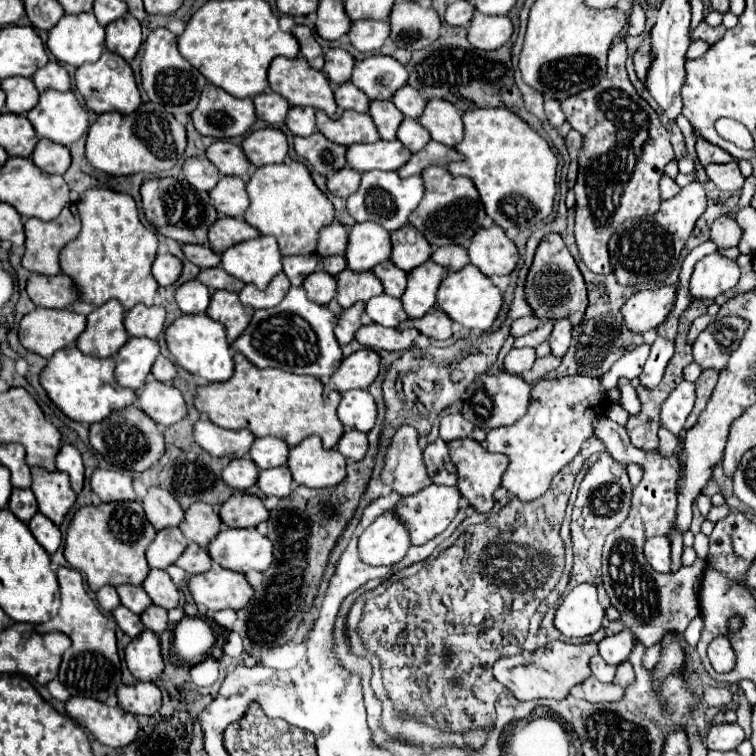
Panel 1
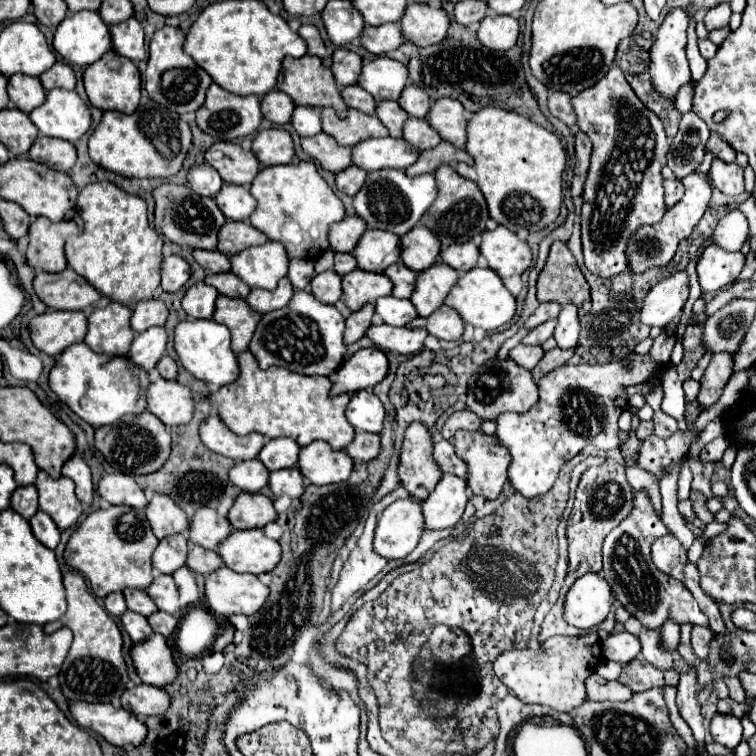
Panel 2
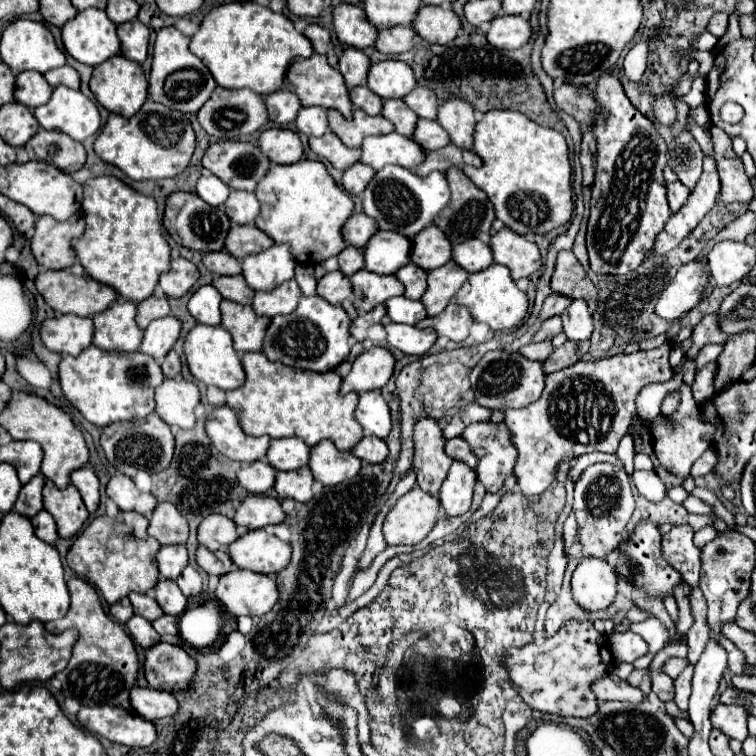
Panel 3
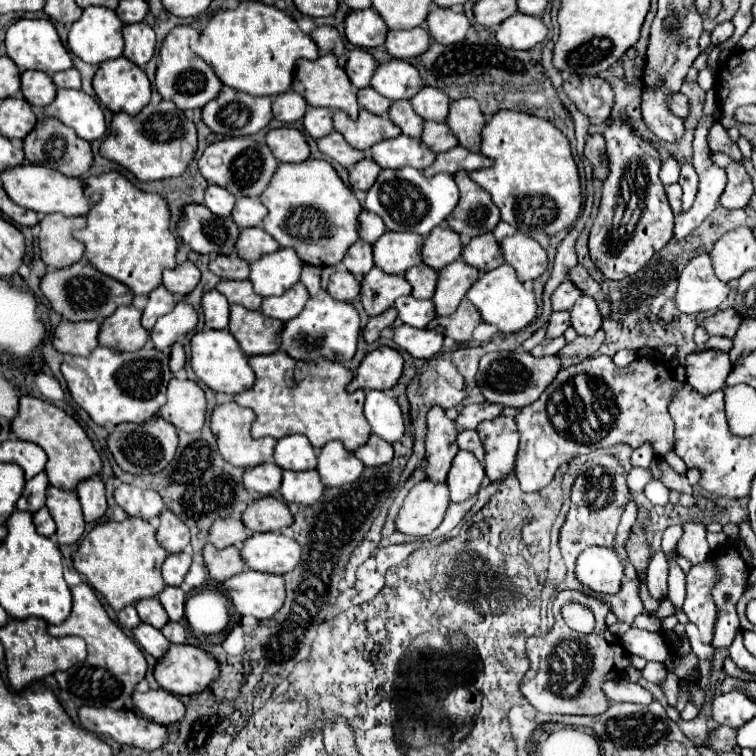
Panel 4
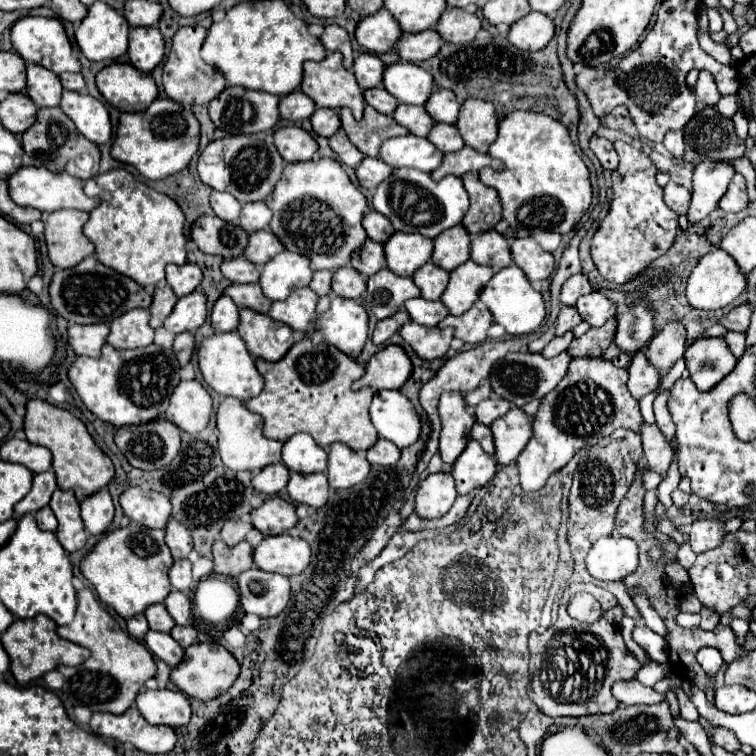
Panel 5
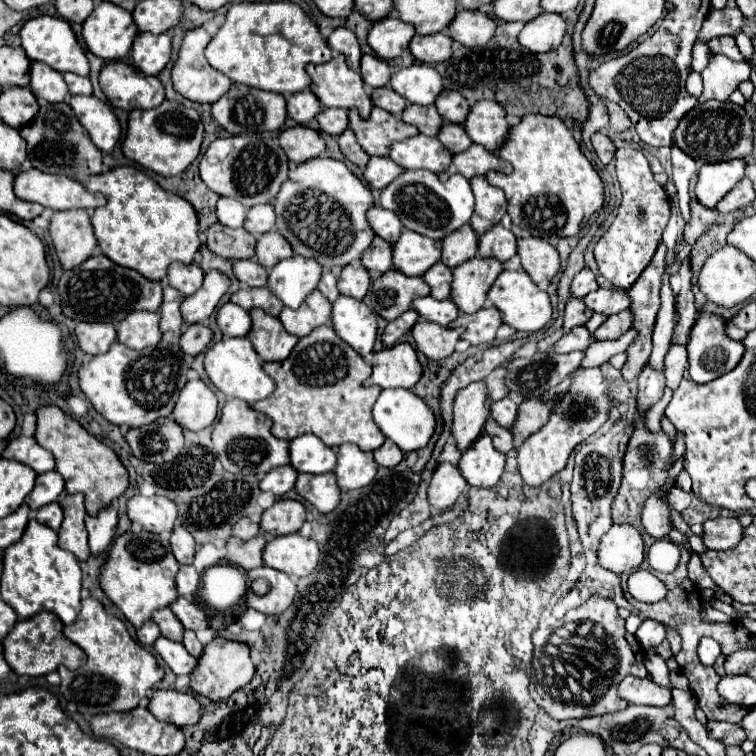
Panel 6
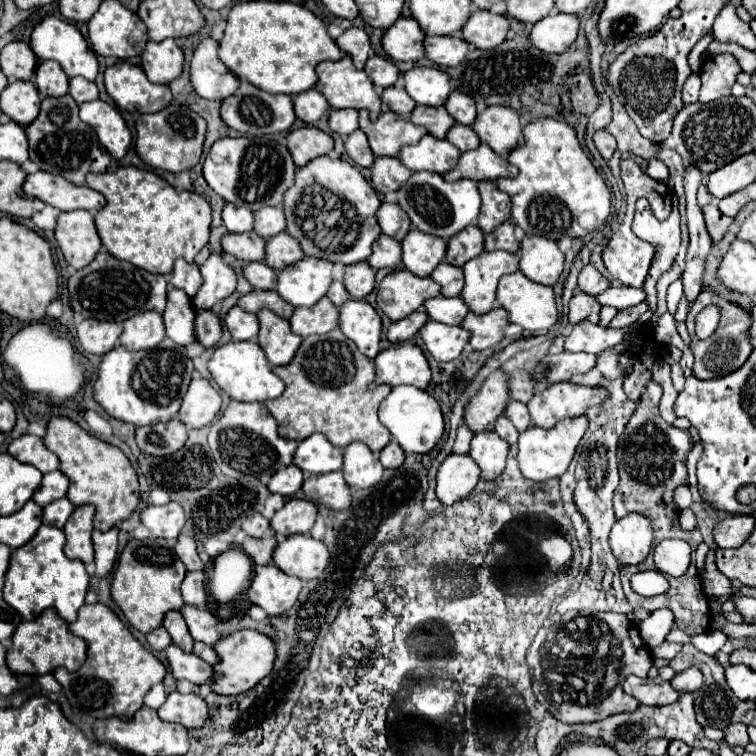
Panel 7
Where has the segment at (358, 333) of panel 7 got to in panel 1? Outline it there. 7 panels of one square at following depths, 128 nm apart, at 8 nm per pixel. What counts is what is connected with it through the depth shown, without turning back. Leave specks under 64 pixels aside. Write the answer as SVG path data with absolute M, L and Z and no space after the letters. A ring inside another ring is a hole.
M290 288L276 308L256 310L248 330L232 344L258 368L280 368L292 374L330 378L342 362L342 348L334 336L336 316L322 304L308 300L304 288Z

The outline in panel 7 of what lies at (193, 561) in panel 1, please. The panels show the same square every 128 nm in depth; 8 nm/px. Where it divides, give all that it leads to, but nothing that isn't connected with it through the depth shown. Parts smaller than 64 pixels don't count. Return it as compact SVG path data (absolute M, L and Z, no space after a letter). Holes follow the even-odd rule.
M268 534L262 538L248 536L242 542L242 550L254 560L254 564L272 564L272 552L274 552L276 544L278 544L278 540L274 534Z

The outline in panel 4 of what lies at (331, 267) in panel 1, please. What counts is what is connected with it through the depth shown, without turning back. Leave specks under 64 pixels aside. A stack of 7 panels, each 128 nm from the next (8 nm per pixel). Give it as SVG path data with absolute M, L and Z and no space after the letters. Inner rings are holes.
M358 240L356 244L352 244L344 256L344 266L354 274L358 276L358 280L368 274L374 266L374 256L372 256L372 244L364 242L364 240Z

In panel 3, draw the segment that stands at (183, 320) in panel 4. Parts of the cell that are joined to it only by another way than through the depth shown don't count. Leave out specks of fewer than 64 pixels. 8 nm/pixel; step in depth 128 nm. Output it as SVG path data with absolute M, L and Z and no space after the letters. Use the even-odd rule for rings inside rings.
M172 314L166 318L154 320L144 332L140 352L148 354L156 360L162 360L166 356L166 352L172 350L172 346L180 338L180 332L182 332L182 322Z

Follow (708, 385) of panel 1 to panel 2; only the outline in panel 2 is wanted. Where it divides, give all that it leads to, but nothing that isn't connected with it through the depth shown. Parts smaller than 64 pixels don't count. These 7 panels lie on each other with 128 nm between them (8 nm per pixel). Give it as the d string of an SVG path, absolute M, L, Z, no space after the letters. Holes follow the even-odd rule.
M718 352L716 356L712 356L710 366L706 368L700 380L700 394L698 394L700 406L712 406L714 402L718 402L732 374L734 374L732 372L732 352Z

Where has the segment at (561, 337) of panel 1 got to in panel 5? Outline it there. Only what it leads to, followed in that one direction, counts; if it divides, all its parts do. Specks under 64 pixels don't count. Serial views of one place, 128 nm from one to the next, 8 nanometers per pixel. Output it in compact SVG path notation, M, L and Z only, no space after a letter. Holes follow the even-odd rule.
M598 290L582 296L576 302L576 308L582 316L582 320L586 320L592 326L602 326L610 316L616 314L616 304L610 302L604 294L600 294Z

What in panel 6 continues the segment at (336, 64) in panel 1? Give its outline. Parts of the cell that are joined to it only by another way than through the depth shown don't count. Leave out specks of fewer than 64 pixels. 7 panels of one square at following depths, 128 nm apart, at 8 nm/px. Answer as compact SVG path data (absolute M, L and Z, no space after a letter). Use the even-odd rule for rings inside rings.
M364 54L360 74L362 74L366 86L382 88L382 86L388 86L388 80L392 78L392 68L388 66L386 60L372 56L372 54Z

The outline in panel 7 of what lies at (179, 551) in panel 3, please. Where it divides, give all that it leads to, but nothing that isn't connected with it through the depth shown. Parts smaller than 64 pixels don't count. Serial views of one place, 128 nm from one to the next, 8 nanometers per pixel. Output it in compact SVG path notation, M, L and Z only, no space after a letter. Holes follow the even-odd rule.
M188 572L182 582L182 596L184 604L206 608L208 606L208 592L204 584L204 572Z

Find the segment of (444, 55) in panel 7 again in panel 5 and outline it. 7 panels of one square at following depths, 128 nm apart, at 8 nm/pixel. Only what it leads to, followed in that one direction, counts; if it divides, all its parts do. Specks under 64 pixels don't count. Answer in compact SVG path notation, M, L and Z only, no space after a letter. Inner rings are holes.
M424 30L418 34L408 34L408 36L404 34L398 40L396 48L404 62L422 62L436 56L436 52L440 52L442 38L436 30ZM418 56L428 56L428 58L418 58Z

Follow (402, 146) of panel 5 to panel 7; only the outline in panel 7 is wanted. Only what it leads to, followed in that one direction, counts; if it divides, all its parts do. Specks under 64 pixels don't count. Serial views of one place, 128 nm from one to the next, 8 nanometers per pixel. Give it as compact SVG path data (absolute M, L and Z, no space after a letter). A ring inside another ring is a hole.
M426 134L418 144L404 146L400 150L398 158L408 168L410 166L434 166L434 168L410 168L412 172L430 170L436 174L446 174L458 164L460 154L462 152L458 148L454 148L454 144L450 144L448 140L440 140L440 138Z

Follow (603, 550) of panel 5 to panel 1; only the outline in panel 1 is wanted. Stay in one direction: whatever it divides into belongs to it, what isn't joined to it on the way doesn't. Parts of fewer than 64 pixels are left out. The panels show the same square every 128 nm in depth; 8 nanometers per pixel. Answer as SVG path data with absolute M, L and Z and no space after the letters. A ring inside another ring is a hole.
M578 584L556 610L554 624L568 638L584 638L602 626L604 616L606 610L598 600L598 588L594 584Z

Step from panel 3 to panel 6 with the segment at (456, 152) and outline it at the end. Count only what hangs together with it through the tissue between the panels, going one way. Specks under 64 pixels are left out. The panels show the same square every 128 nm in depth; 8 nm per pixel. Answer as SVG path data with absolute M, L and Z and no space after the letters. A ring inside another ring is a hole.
M472 144L468 150L456 154L452 158L452 166L442 172L438 178L444 182L448 180L452 174L462 174L468 180L474 176L486 176L486 172L496 170L496 172L510 172L510 166L504 166L504 162L498 158L498 154L492 154L484 148L480 148L480 144Z

